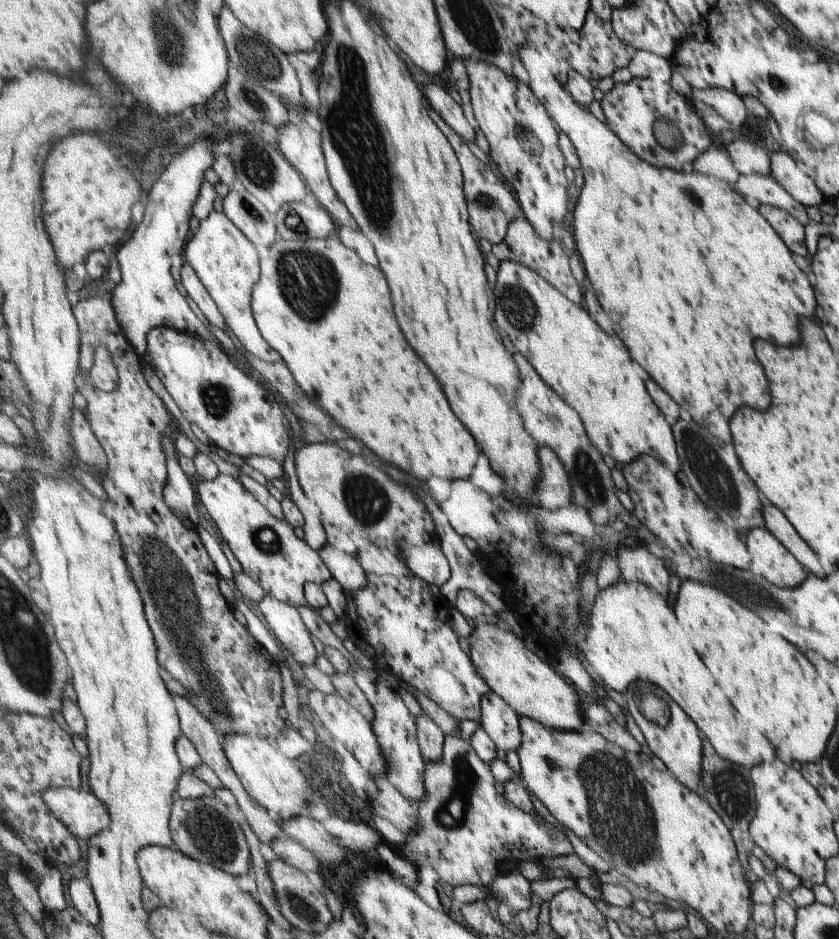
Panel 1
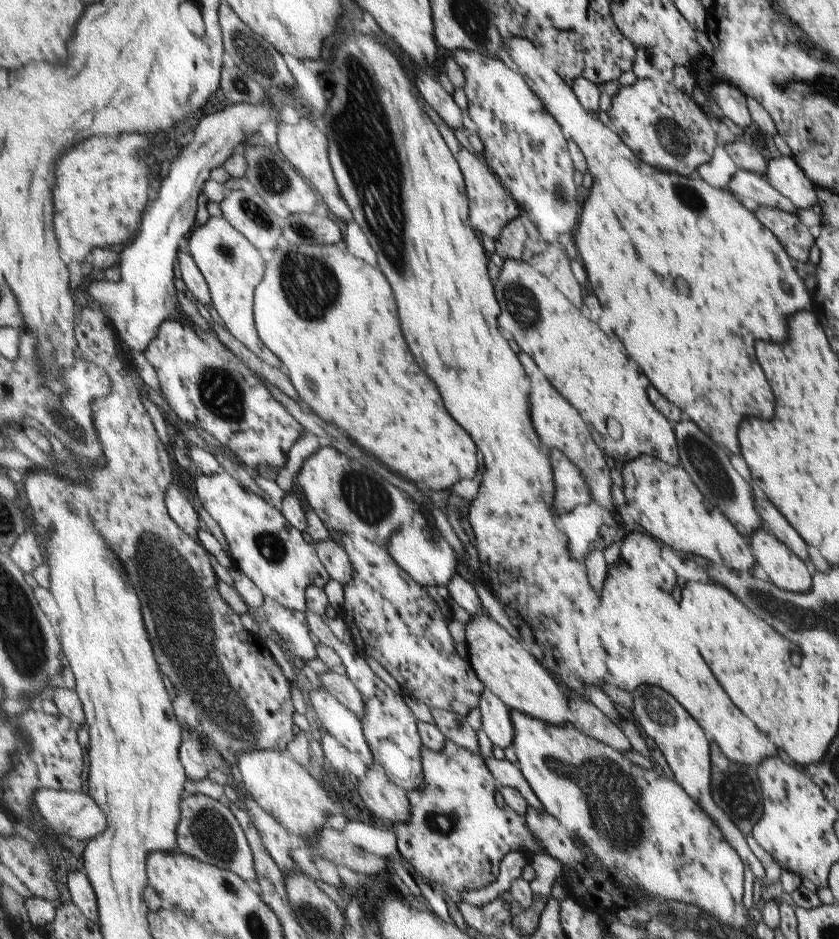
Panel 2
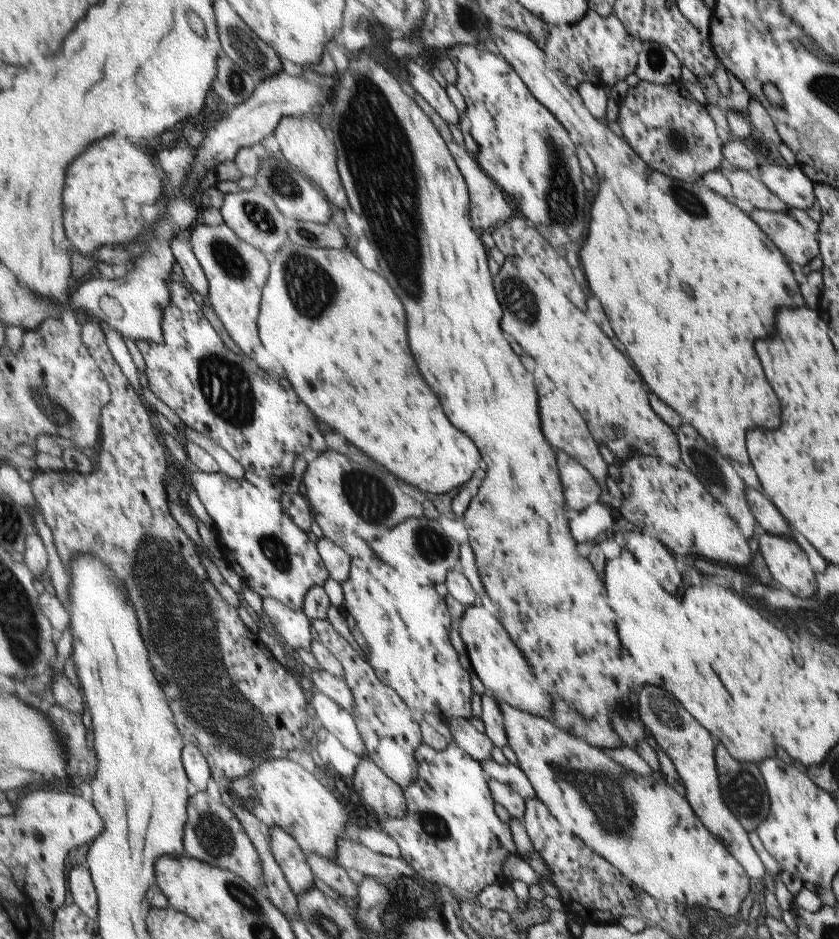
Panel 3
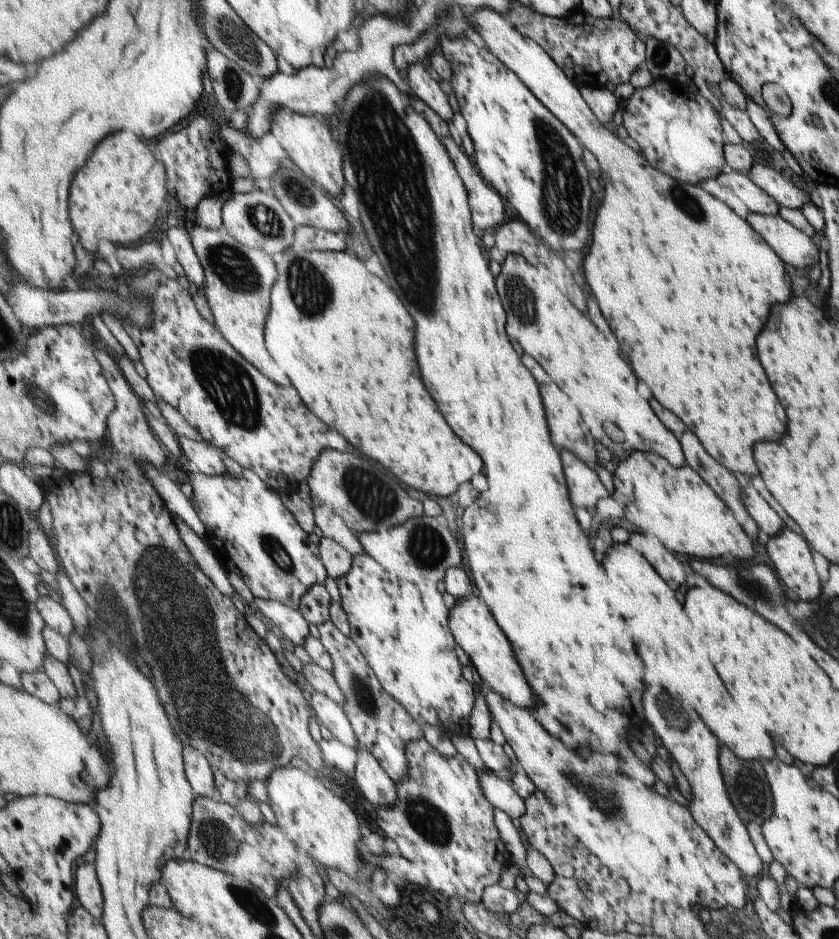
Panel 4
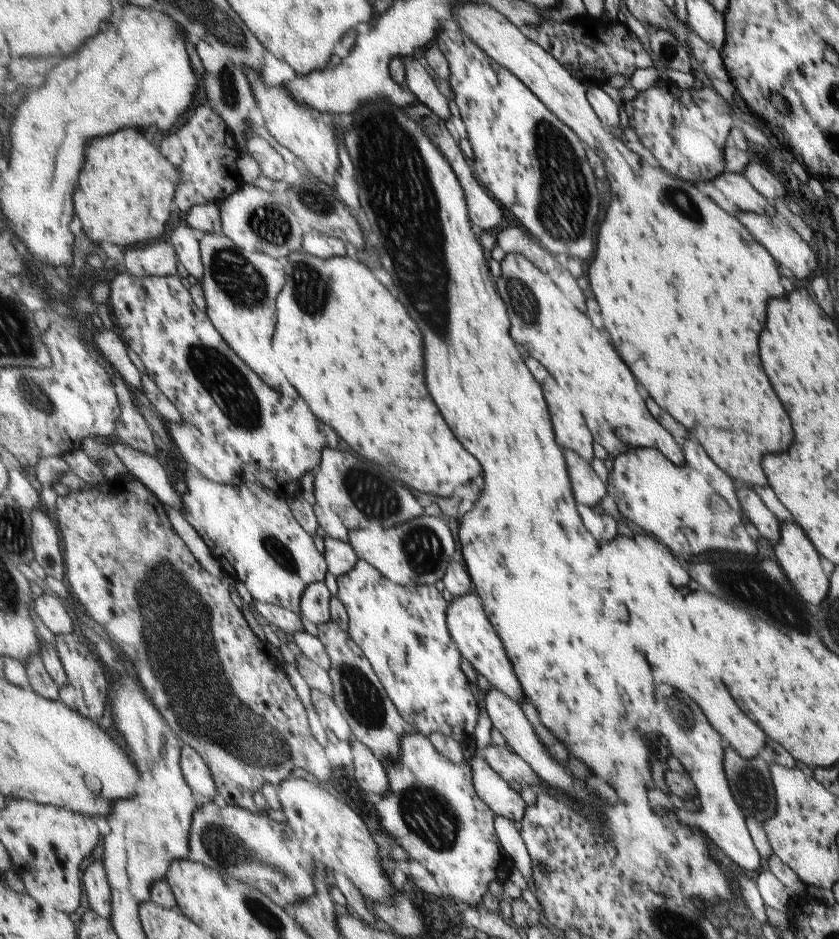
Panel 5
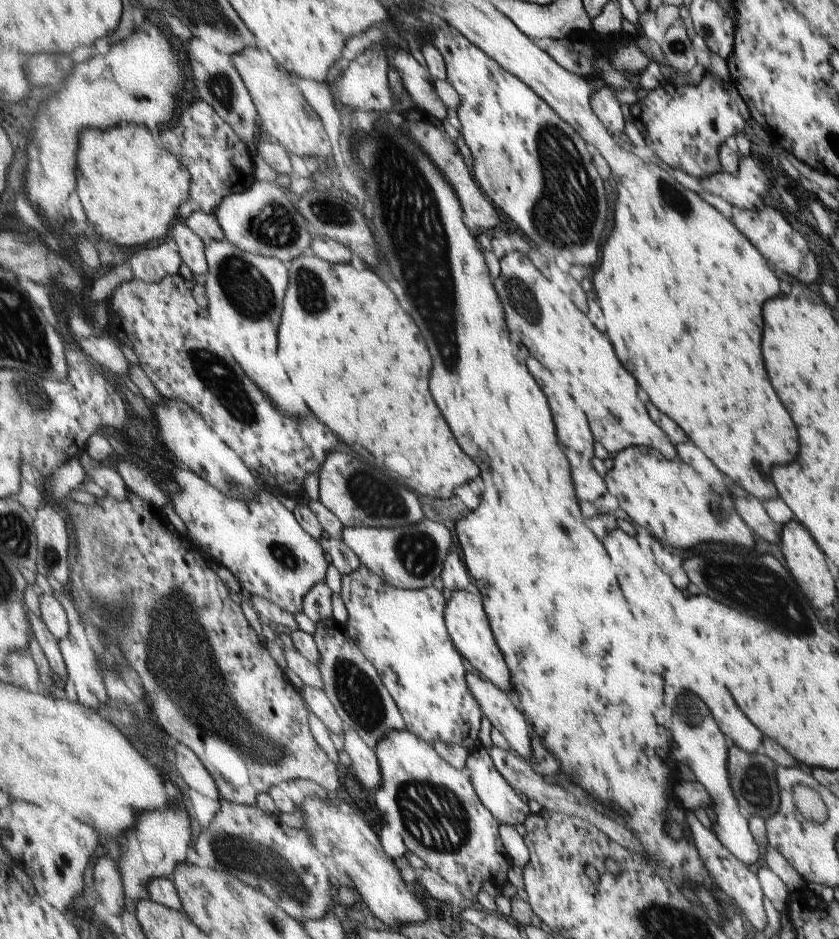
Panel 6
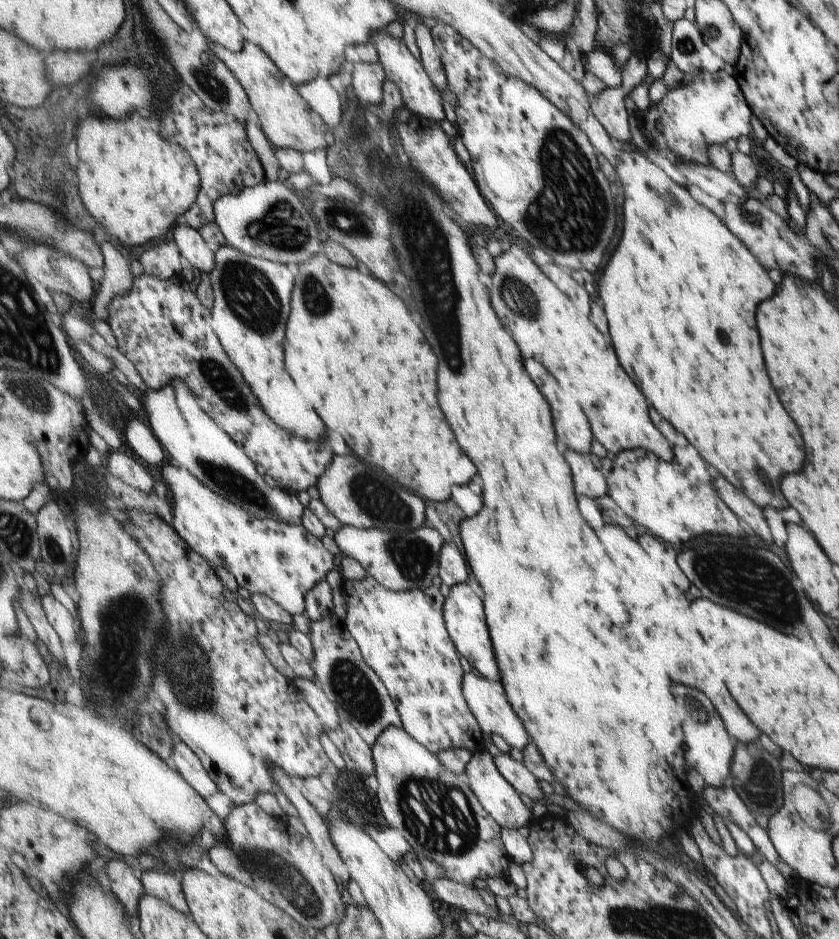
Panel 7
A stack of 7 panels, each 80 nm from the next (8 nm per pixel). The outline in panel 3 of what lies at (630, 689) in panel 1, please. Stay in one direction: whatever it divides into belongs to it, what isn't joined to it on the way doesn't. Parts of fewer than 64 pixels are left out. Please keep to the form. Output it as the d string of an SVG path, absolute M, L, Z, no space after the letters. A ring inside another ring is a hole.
M643 686L643 690L637 694L637 708L639 708L639 718L645 724L644 727L651 731L657 745L671 760L680 776L685 789L685 798L695 816L737 858L737 862L744 867L749 878L753 880L761 878L765 874L763 864L759 856L753 852L745 829L721 798L718 776L715 772L715 760L713 760L713 742L711 742L709 732L705 730L705 727L697 724L689 716L689 712L663 688Z

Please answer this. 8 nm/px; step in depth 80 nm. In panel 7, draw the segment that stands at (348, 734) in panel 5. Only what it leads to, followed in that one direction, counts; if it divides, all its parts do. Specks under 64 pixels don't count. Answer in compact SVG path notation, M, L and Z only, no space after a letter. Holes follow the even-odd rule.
M295 677L293 682L308 703L316 710L318 717L328 728L341 726L341 716L335 703L313 679Z

